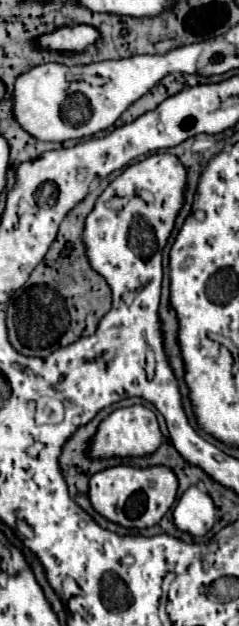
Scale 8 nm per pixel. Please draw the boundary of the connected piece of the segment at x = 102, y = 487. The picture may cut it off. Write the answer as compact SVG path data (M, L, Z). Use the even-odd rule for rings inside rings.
M119 465L95 473L89 481L89 501L93 509L101 517L127 529L145 529L157 525L173 505L175 495L177 495L177 477L167 467L135 469L129 465Z

